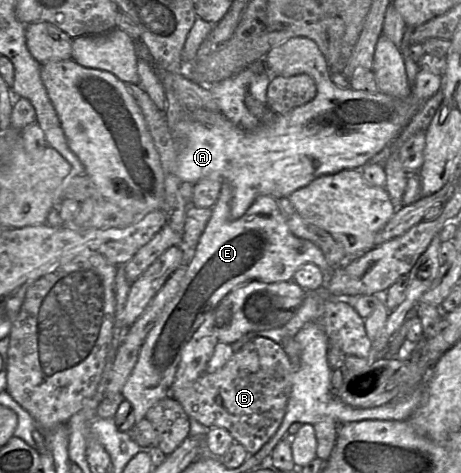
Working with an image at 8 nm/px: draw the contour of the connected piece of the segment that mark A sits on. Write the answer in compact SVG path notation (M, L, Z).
M295 37L286 42L279 44L277 47L270 49L263 58L265 70L268 71L270 76L277 77L291 77L299 74L308 74L312 77L316 85L316 96L313 100L307 104L295 108L286 114L276 114L275 117L267 124L260 125L258 128L252 131L245 131L232 123L226 118L220 111L210 111L206 109L196 109L192 111L185 111L184 116L176 123L173 128L174 135L183 143L183 147L179 150L177 155L176 175L180 181L188 182L192 185L205 178L219 178L222 181L228 182L233 189L233 196L230 205L230 213L233 219L241 218L253 204L253 202L262 195L269 195L275 199L288 199L289 195L294 191L307 186L316 178L335 174L344 169L360 169L362 166L372 159L378 152L380 152L387 144L394 140L401 131L409 124L412 117L418 112L422 104L428 100L431 96L437 93L441 89L442 78L440 75L427 72L420 69L417 73L415 82L411 87L411 94L408 98L401 99L396 98L382 92L369 93L361 90L354 90L350 86L345 88L339 88L330 79L330 71L326 59L317 44L305 37Z

